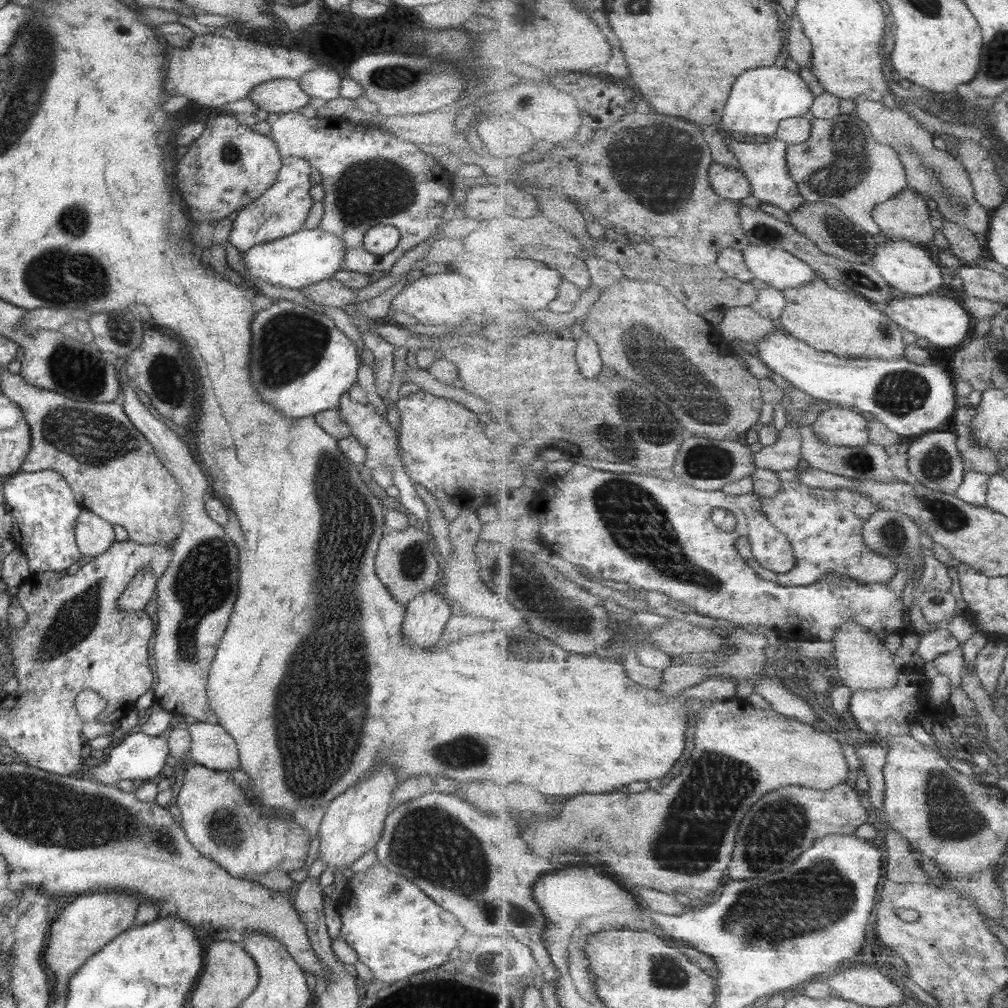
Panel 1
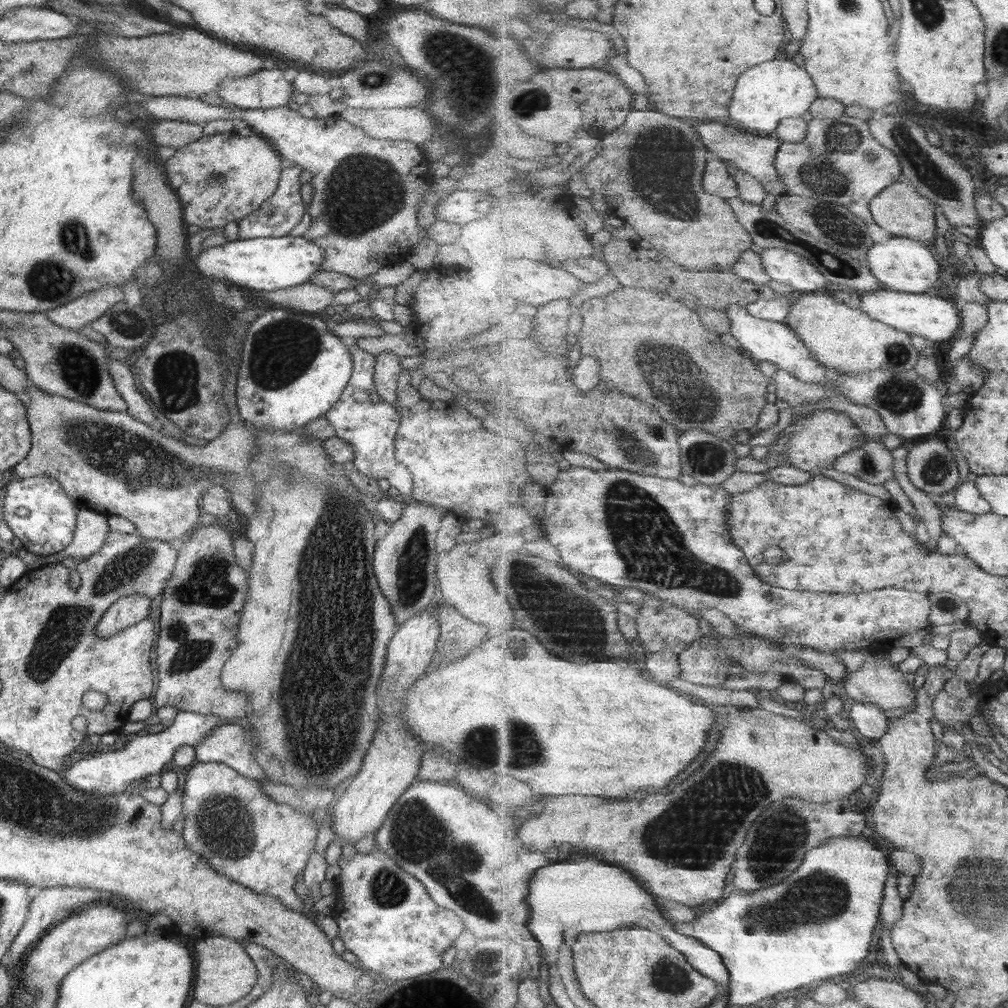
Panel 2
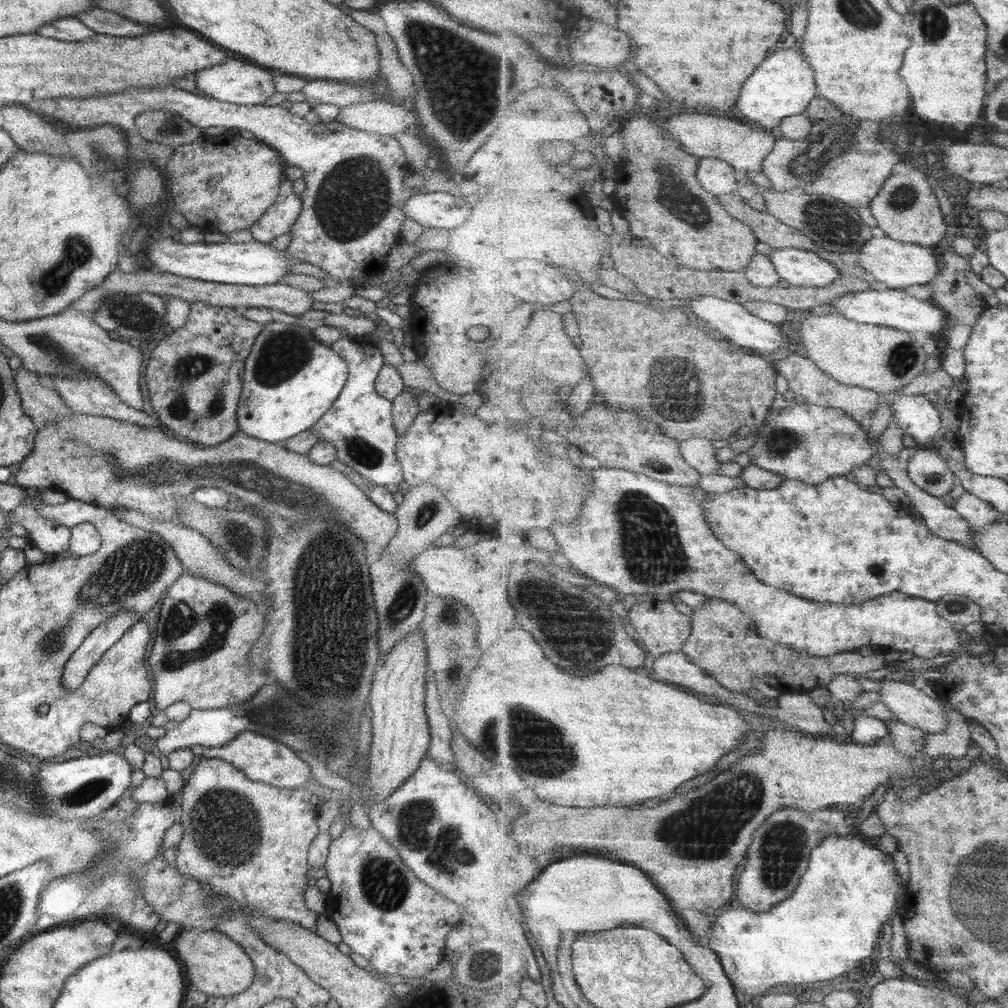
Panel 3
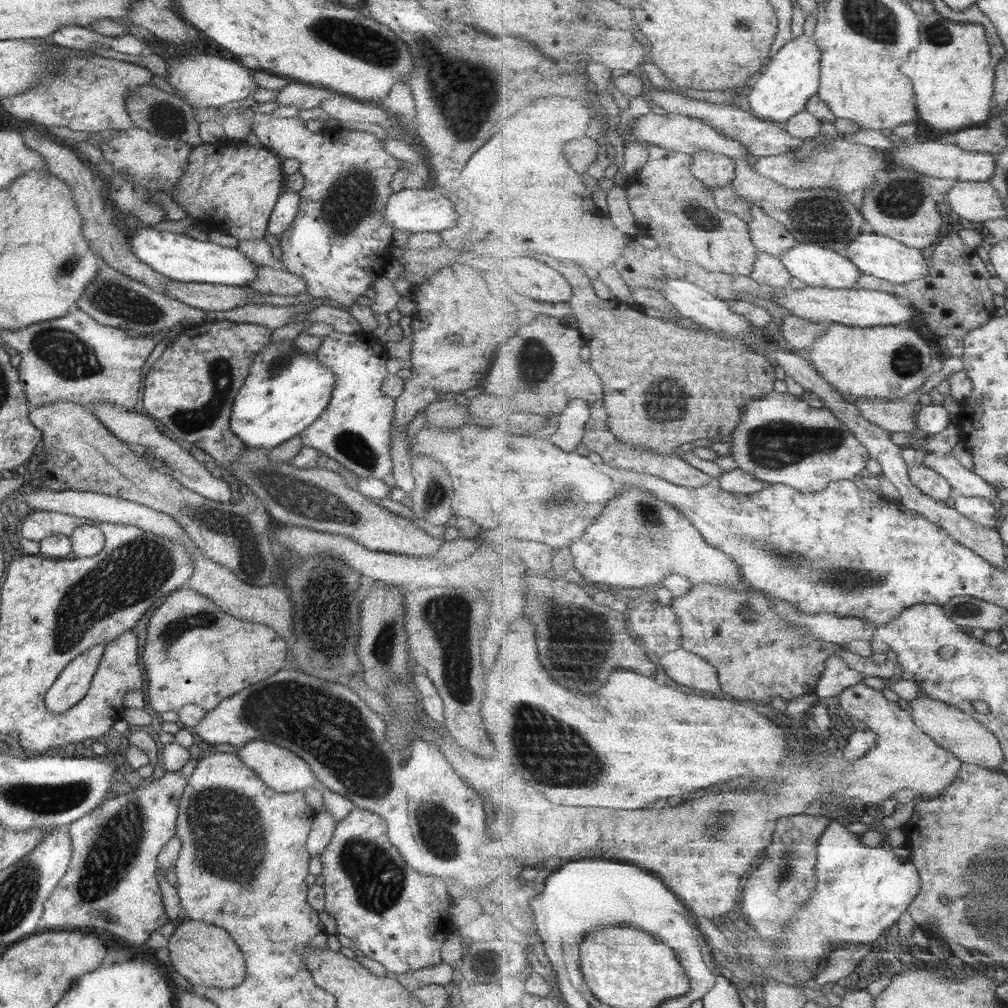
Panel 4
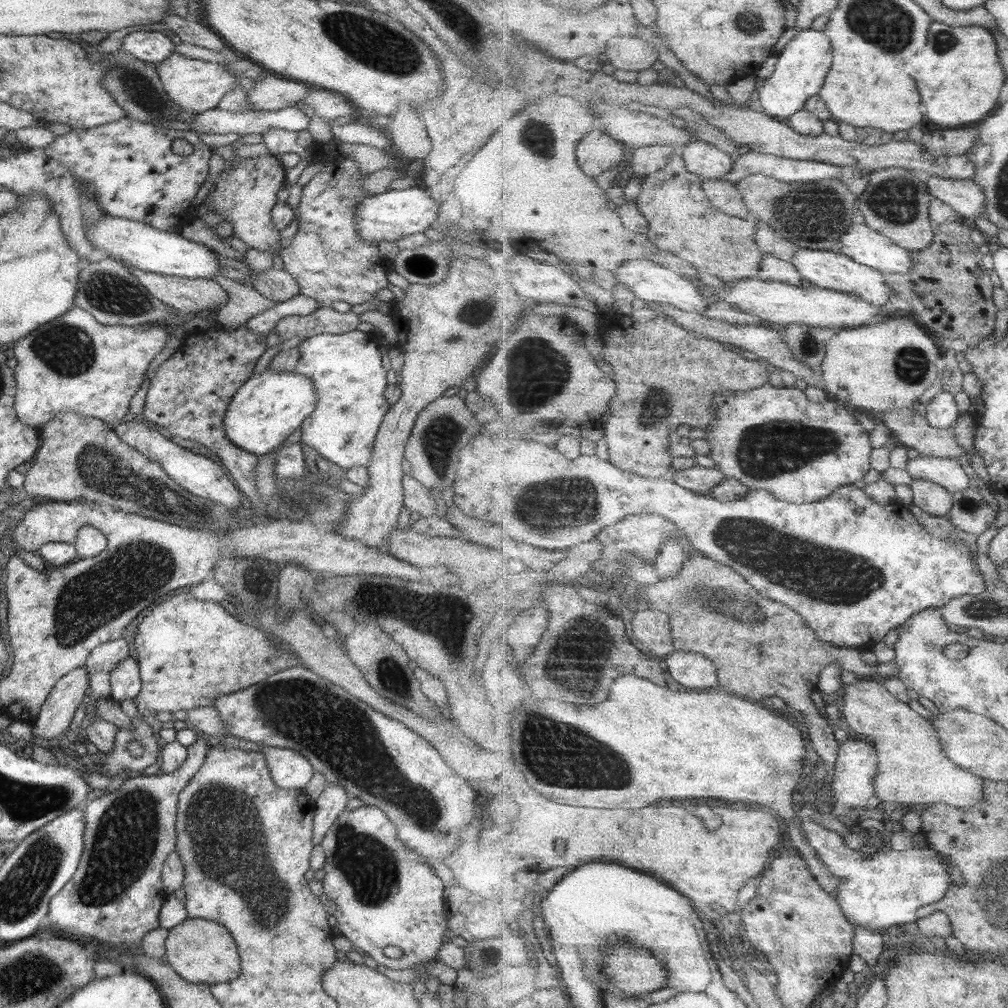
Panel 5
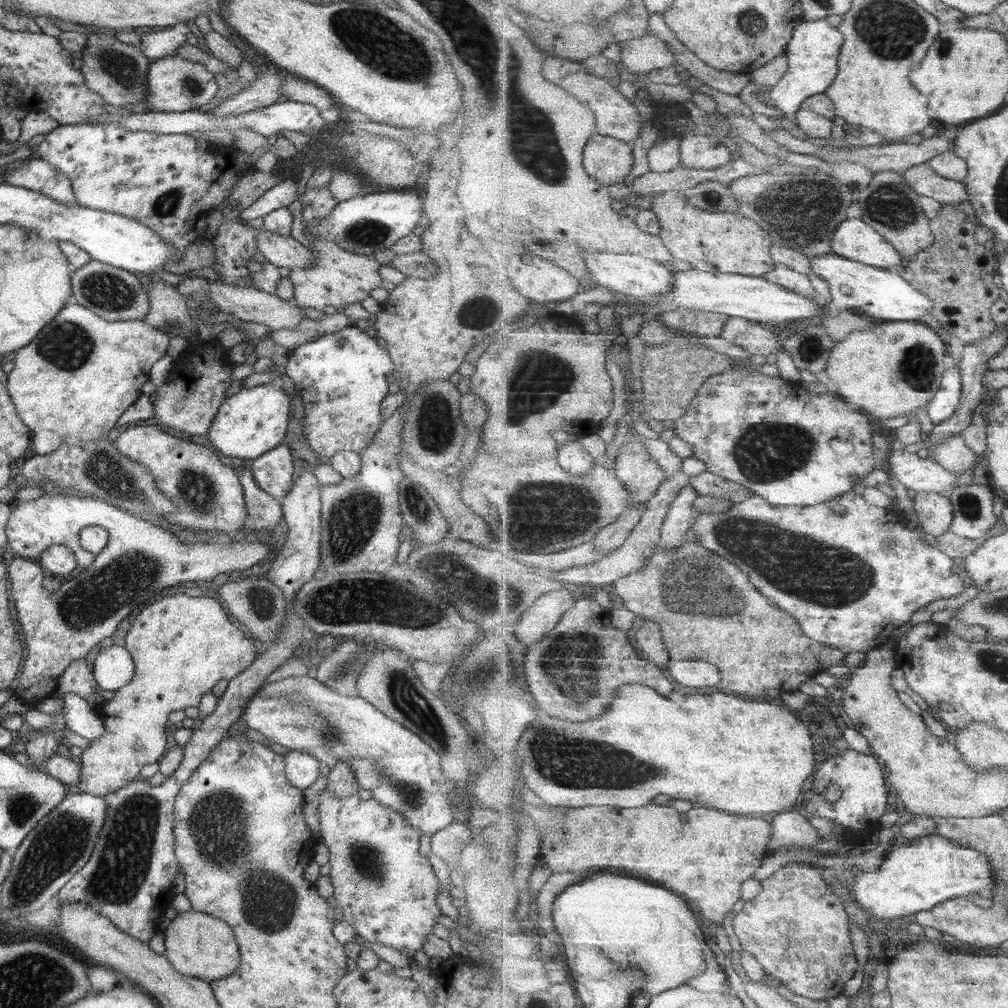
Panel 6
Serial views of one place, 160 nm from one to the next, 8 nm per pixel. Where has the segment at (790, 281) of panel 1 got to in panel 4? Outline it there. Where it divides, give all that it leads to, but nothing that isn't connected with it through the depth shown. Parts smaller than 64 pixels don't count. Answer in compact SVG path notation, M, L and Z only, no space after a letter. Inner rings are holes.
M800 244L779 258L785 268L806 285L830 289L857 289L863 272L845 257L823 246Z

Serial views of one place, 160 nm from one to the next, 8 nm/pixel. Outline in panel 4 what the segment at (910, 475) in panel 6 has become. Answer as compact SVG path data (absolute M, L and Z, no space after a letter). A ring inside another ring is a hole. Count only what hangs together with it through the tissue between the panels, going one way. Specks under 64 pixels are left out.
M928 452L920 454L918 462L933 468L933 470L949 480L949 484L954 489L955 495L975 496L989 500L997 497L999 490L993 487L993 484L987 482L987 480L977 475L974 471L967 470L951 454L945 458L941 458L941 456L935 456L934 453Z

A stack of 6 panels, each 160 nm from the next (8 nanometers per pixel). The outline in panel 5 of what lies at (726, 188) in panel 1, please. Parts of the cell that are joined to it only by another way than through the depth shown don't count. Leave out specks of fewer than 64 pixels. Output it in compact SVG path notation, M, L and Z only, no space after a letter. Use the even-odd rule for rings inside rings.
M701 140L688 142L680 151L687 167L705 179L721 179L733 172L735 161L716 145Z

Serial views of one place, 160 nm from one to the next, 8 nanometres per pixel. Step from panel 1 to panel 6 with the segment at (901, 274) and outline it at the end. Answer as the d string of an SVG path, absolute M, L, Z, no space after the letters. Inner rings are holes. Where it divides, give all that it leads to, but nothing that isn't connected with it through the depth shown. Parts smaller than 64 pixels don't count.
M847 217L841 222L832 240L832 252L887 270L903 262L900 251L862 218Z

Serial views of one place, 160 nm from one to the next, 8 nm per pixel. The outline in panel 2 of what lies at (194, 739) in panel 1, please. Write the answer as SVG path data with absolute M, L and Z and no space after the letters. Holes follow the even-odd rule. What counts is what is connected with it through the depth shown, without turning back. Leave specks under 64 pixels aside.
M224 722L202 736L195 745L196 760L202 763L214 762L229 766L243 778L269 780L262 766L256 763L252 736L235 722Z

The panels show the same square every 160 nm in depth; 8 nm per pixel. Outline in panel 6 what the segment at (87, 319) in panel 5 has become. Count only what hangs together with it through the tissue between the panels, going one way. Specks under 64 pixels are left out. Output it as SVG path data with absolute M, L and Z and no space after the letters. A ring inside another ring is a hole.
M67 302L27 346L15 351L13 368L6 375L6 389L17 416L33 434L33 452L43 456L62 444L73 446L113 434L115 421L142 394L141 386L149 380L153 362L166 354L167 342L164 332L147 326L142 319L107 322L80 304Z

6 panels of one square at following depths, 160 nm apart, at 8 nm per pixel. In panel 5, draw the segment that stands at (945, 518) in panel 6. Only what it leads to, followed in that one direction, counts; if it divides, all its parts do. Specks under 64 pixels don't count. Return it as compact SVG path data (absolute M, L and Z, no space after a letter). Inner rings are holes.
M925 479L912 480L910 487L914 494L914 505L938 517L949 516L954 498L948 489Z

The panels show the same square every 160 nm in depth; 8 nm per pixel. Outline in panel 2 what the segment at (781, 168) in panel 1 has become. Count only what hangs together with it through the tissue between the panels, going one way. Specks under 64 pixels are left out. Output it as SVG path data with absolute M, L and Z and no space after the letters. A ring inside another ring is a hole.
M703 122L696 126L697 133L701 135L701 140L708 146L710 152L715 153L719 159L734 162L741 170L752 174L763 186L765 190L779 198L785 194L785 183L776 169L776 156L783 144L783 140L775 139L775 136L765 136L764 134L749 134L742 132L735 126L725 126L719 122Z

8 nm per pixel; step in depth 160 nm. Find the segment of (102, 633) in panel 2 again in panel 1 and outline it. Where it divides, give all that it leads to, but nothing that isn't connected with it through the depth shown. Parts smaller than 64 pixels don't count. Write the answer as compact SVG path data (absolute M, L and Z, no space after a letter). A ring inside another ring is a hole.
M138 570L126 584L125 590L117 600L117 611L133 613L144 611L144 606L156 589L156 582L148 570Z

